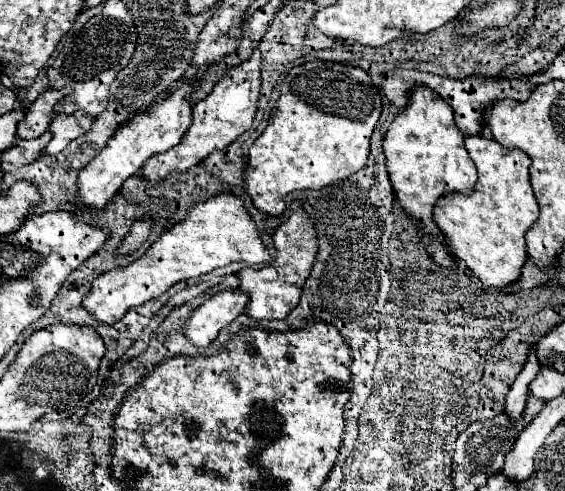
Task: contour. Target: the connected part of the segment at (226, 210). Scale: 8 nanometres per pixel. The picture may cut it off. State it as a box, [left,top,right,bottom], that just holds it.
[82,192,270,324]

